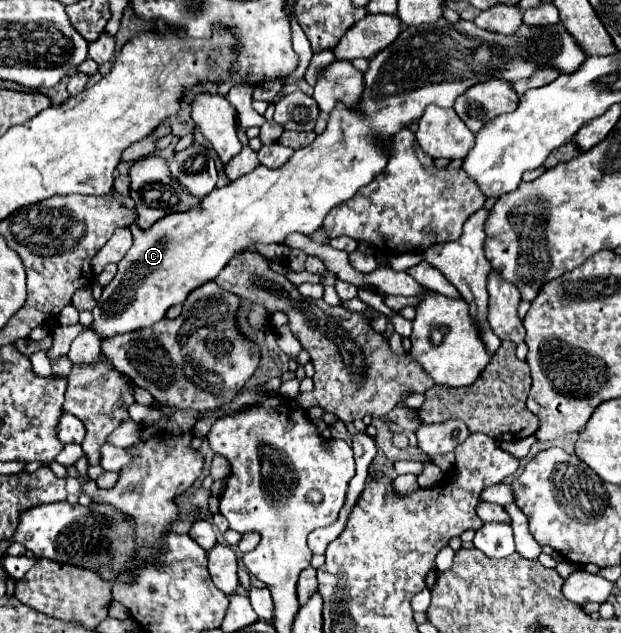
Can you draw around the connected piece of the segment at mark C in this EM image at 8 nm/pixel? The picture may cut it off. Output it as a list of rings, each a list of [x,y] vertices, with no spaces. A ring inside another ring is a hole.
[[[440,18],[434,24],[406,26],[400,36],[380,50],[376,56],[368,60],[368,70],[364,74],[364,92],[360,102],[350,108],[342,102],[330,112],[326,130],[314,138],[312,144],[294,152],[294,156],[280,168],[270,170],[266,166],[256,166],[252,172],[232,180],[224,188],[216,188],[210,196],[202,198],[202,204],[188,212],[174,212],[160,218],[152,228],[140,230],[132,224],[134,244],[128,254],[120,260],[118,272],[114,280],[104,286],[102,298],[92,308],[92,326],[90,330],[98,334],[102,340],[142,330],[164,318],[166,310],[174,304],[182,304],[188,298],[192,288],[214,280],[220,270],[236,256],[236,252],[248,248],[250,244],[282,244],[284,236],[292,232],[300,232],[312,236],[322,228],[324,216],[344,200],[350,200],[362,186],[370,184],[374,176],[378,176],[388,164],[390,146],[386,144],[396,132],[420,120],[424,108],[428,104],[444,104],[444,108],[452,108],[456,98],[462,96],[474,84],[502,78],[506,82],[516,82],[522,78],[530,78],[538,68],[552,66],[562,74],[572,74],[580,68],[580,64],[588,58],[588,54],[578,46],[578,42],[566,32],[562,22],[552,26],[528,26],[522,24],[512,36],[504,36],[498,32],[482,30],[472,20],[448,22]]]

